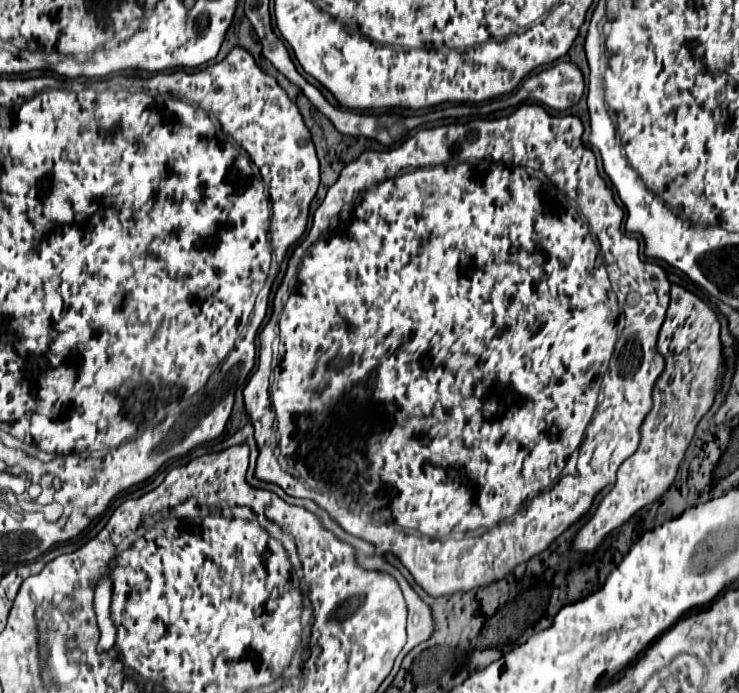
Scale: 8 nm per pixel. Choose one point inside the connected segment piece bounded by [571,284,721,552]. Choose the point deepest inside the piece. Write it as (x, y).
(689, 339)

